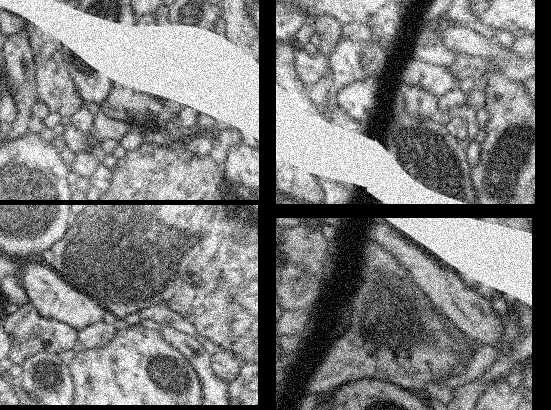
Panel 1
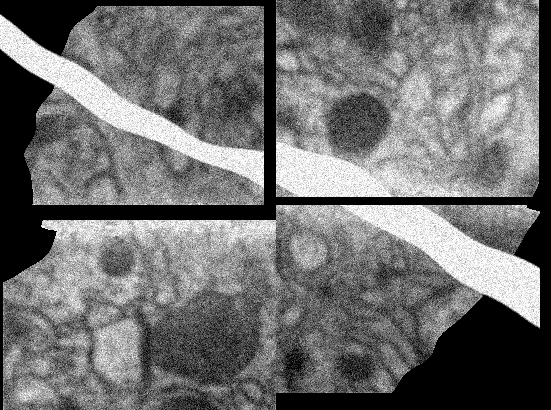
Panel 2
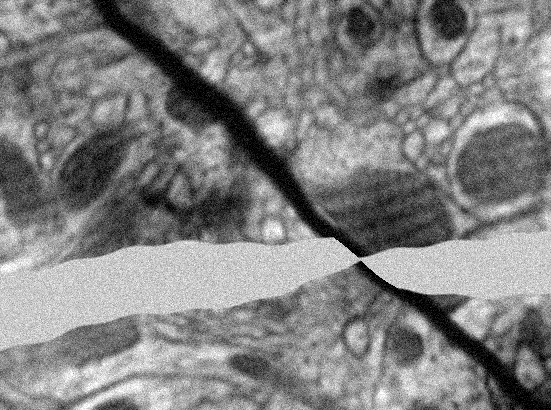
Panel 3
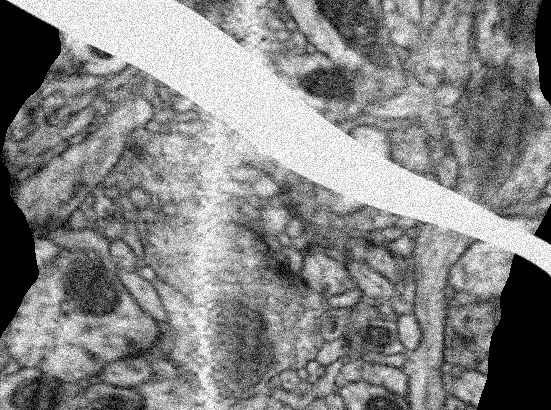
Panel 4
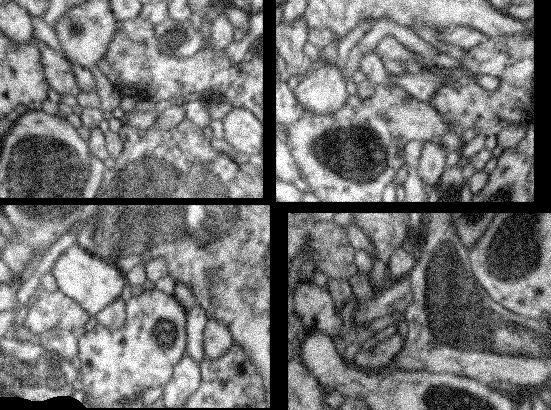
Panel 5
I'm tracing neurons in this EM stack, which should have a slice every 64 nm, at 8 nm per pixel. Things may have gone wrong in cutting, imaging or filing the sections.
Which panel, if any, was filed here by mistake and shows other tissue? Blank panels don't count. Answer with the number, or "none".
none

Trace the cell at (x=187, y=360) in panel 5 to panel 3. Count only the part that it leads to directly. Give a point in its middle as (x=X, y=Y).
(x=387, y=409)

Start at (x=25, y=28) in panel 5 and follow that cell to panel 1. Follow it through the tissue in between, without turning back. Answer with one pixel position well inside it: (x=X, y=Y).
(x=18, y=61)

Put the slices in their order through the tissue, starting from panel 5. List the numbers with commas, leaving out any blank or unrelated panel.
5, 2, 3, 1, 4

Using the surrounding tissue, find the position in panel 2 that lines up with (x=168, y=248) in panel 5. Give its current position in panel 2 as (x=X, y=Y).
(x=188, y=297)

